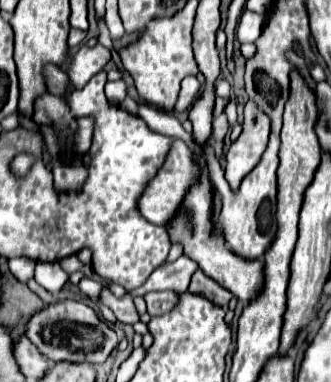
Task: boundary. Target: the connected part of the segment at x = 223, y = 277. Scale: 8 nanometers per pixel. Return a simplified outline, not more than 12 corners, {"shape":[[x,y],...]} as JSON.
{"shape":[[202,171],[170,241],[244,305],[264,289],[264,261],[232,255],[214,231]]}

